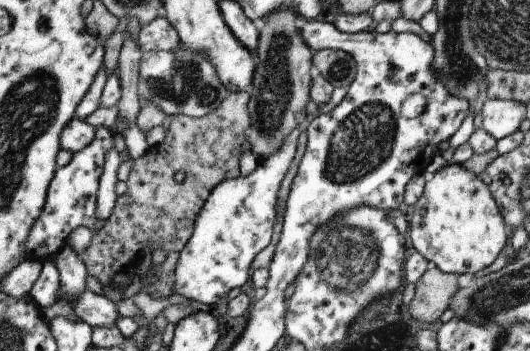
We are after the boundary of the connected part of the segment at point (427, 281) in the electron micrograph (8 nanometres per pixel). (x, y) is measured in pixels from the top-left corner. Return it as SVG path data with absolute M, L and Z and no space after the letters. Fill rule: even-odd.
M439 269L426 270L415 283L415 295L409 303L409 317L433 323L449 308L451 295L459 288L457 275L443 274Z

